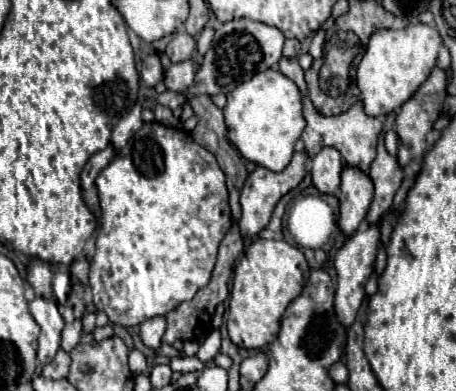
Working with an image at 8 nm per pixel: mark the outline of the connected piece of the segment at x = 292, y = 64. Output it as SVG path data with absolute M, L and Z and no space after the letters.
M281 58L281 60L279 60L279 64L277 64L277 68L279 68L279 72L281 72L281 74L285 74L287 78L291 78L291 80L299 86L299 90L301 90L303 94L307 92L305 80L303 80L303 70L301 70L301 66L299 66L297 58Z

